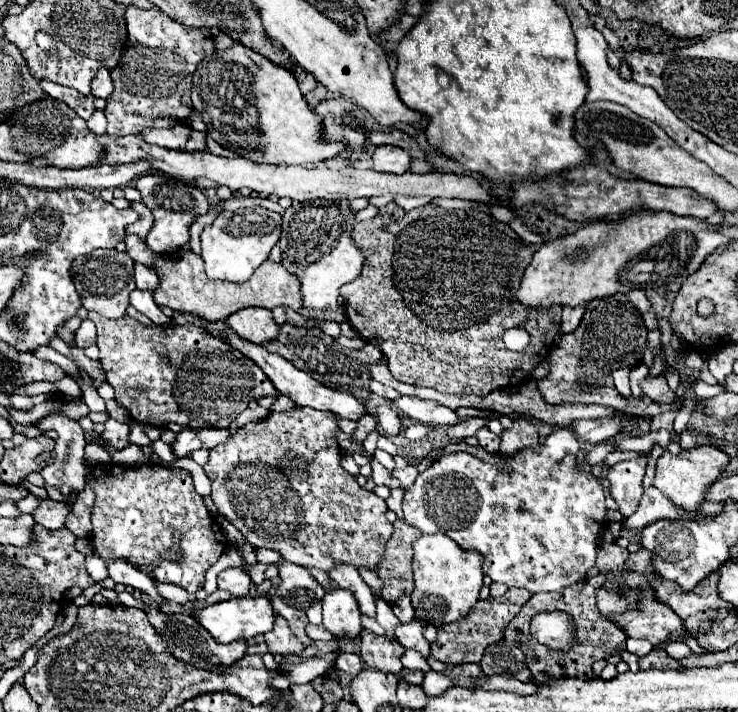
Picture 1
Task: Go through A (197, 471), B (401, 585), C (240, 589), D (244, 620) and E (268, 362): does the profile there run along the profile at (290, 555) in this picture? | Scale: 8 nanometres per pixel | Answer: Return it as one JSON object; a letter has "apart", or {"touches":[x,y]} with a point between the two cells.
{"A":{"touches":[208,479]},"B":{"touches":[385,547]},"C":"apart","D":"apart","E":{"touches":[317,408]}}

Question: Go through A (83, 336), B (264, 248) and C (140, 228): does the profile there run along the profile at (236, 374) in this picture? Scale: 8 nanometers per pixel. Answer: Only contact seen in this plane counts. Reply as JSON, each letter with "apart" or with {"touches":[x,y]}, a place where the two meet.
{"A":{"touches":[95,328]},"B":"apart","C":"apart"}

